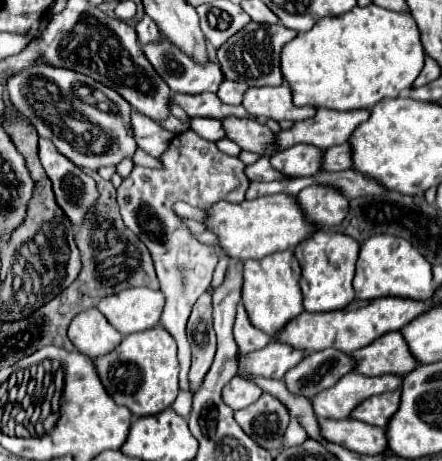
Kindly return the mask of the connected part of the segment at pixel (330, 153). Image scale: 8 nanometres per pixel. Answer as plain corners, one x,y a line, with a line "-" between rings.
348,143
326,149
320,169
322,171
344,171
344,169
348,169

